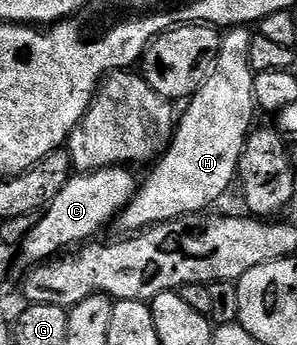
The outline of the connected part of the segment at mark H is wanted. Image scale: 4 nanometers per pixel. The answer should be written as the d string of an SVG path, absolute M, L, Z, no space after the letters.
M232 28L220 39L220 51L216 57L216 65L195 94L187 99L188 106L179 115L172 140L162 157L151 167L148 179L141 181L136 187L136 194L128 201L128 207L118 215L118 223L124 232L144 230L148 226L156 226L160 222L169 222L187 214L203 214L237 181L240 157L244 151L244 142L253 129L252 117L258 114L254 100L254 80L256 74L248 57L250 56L250 40L253 31L248 28Z

